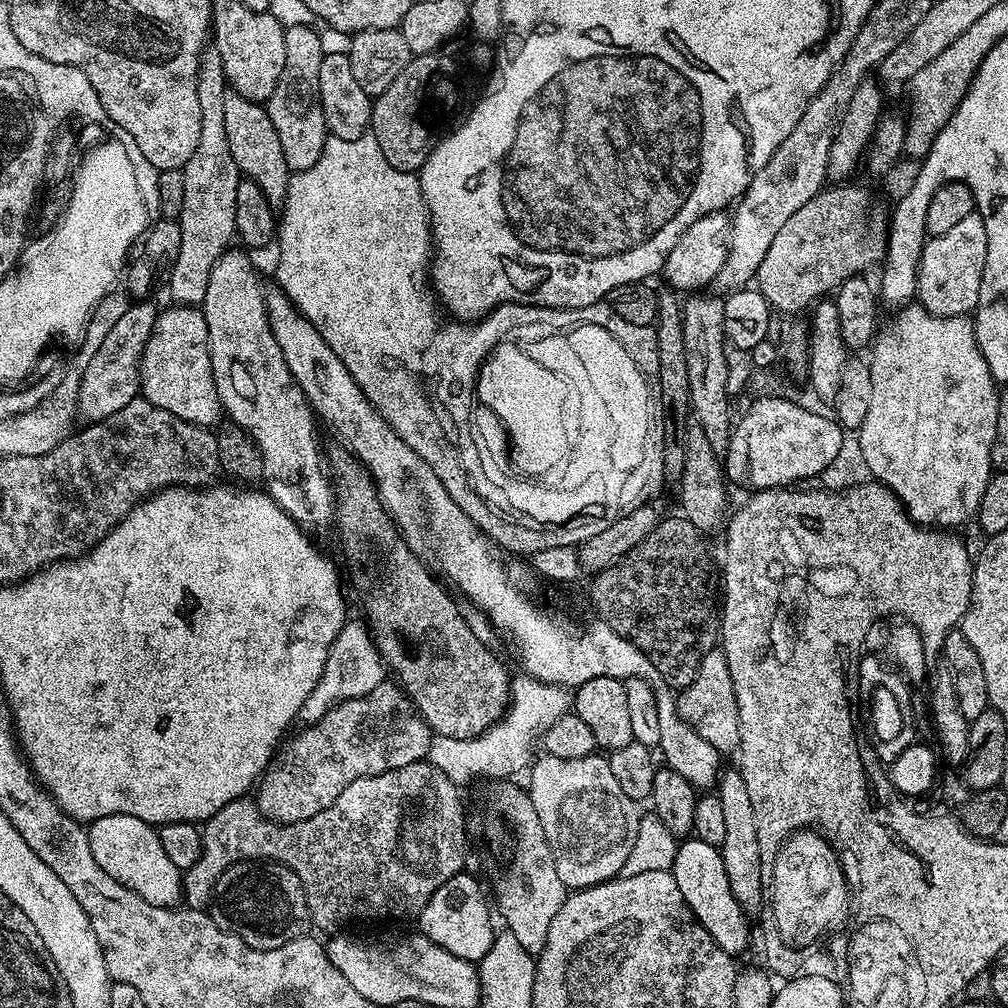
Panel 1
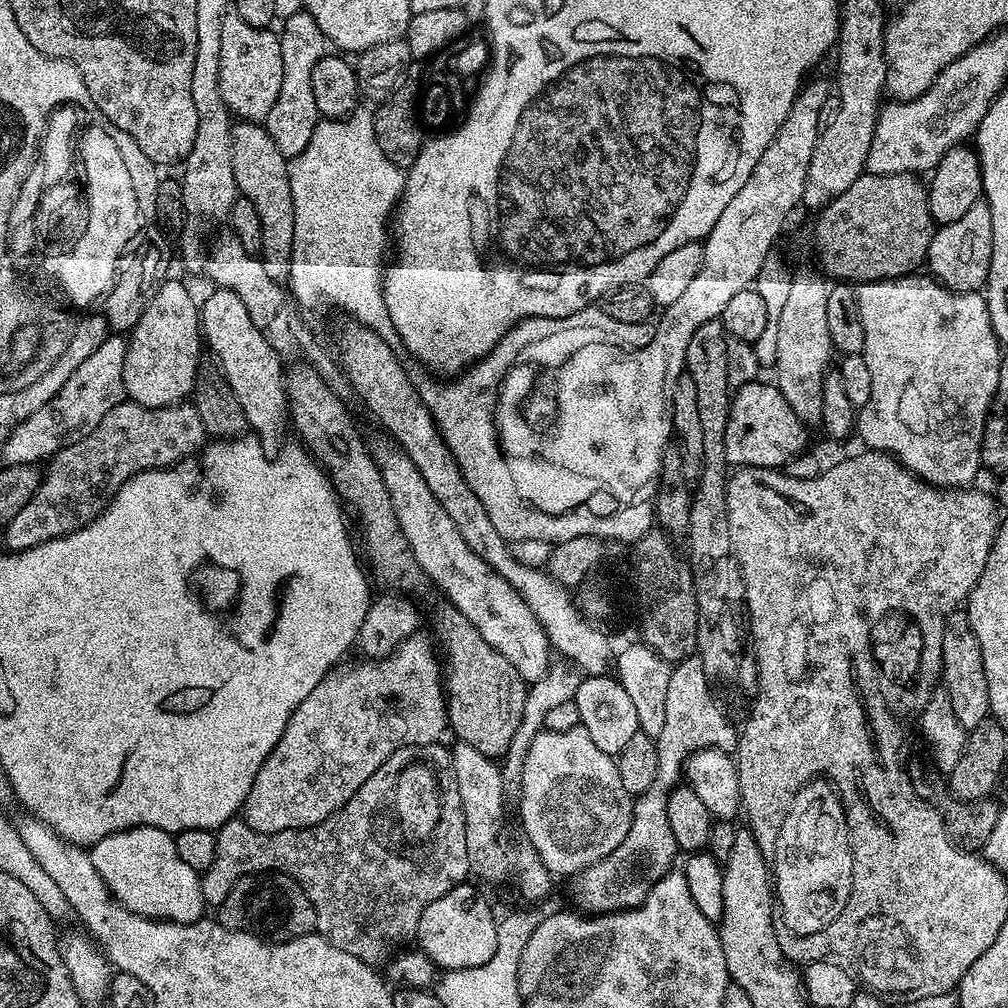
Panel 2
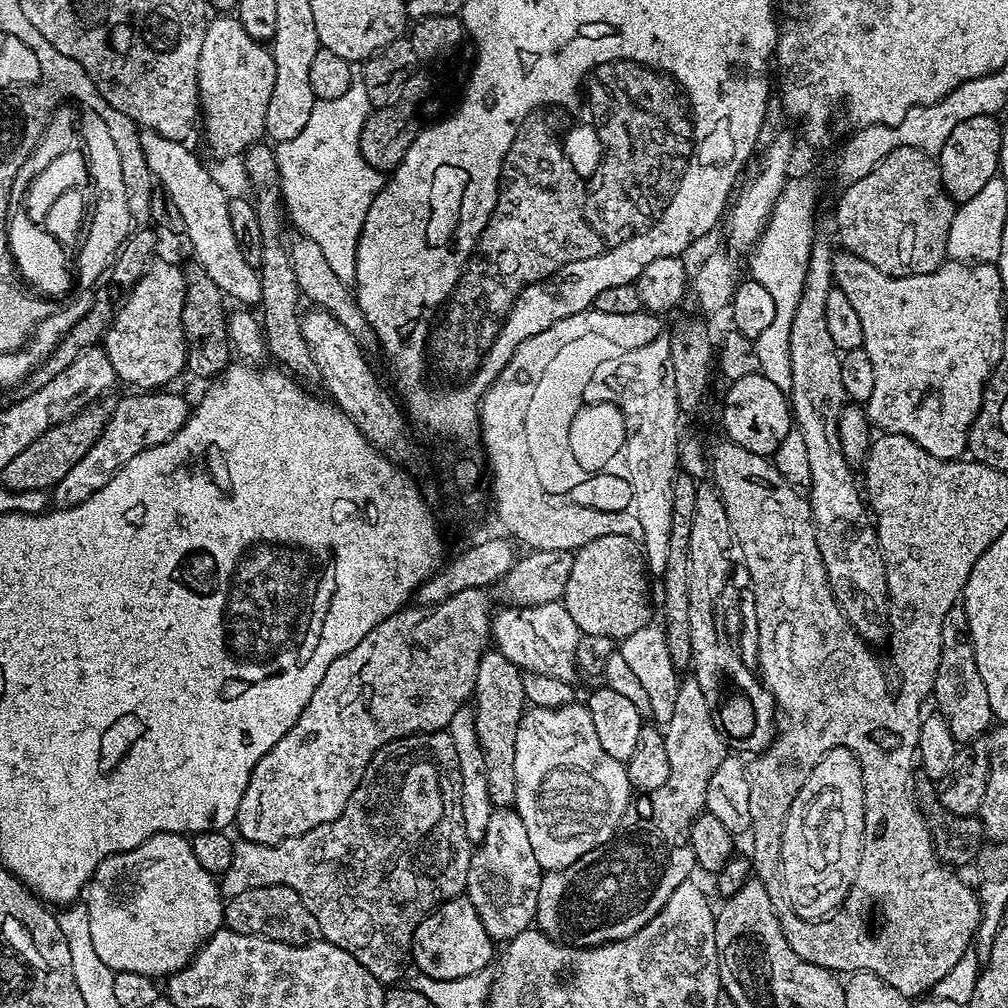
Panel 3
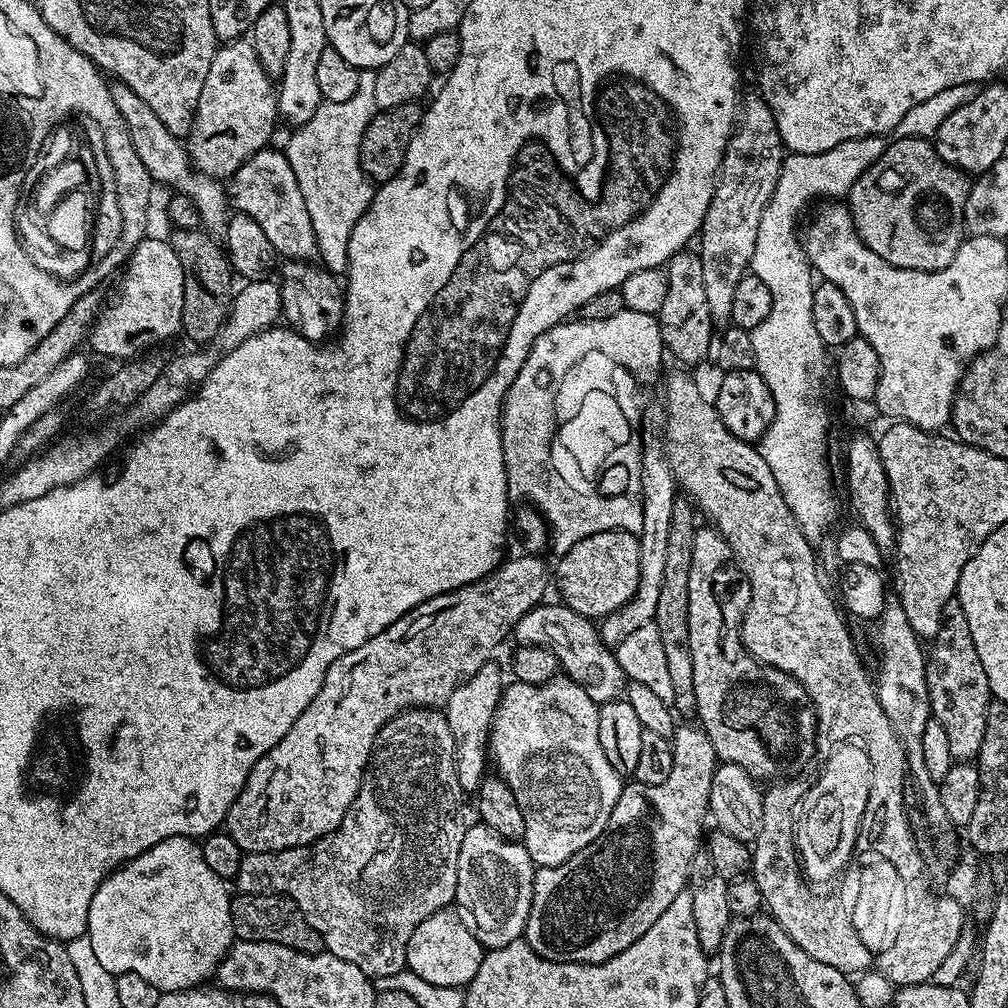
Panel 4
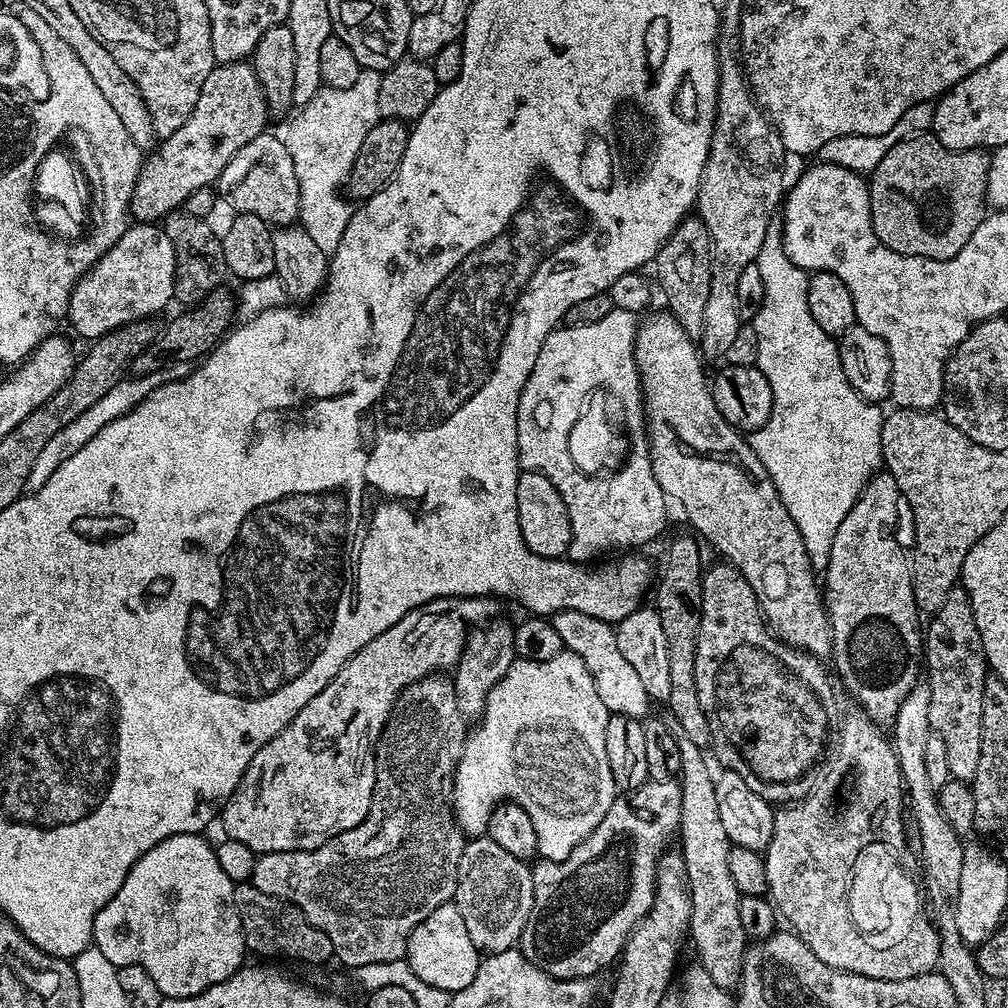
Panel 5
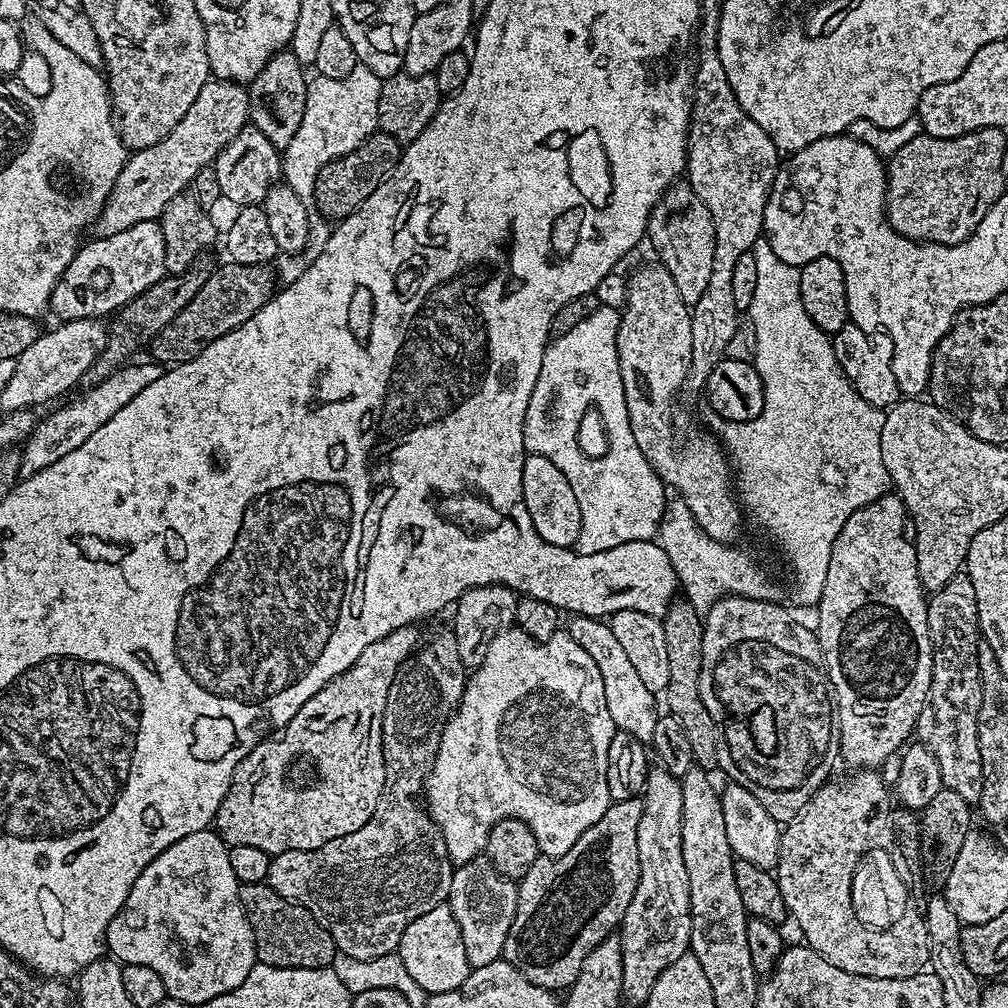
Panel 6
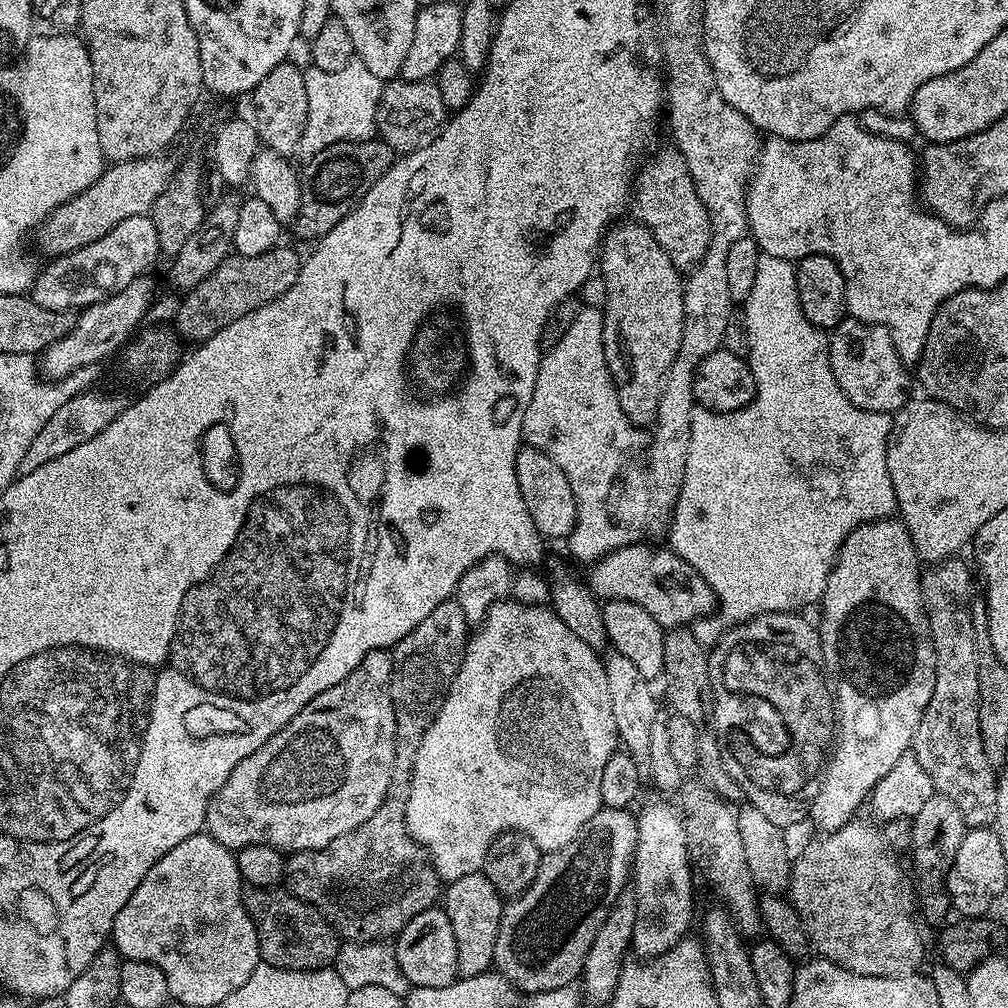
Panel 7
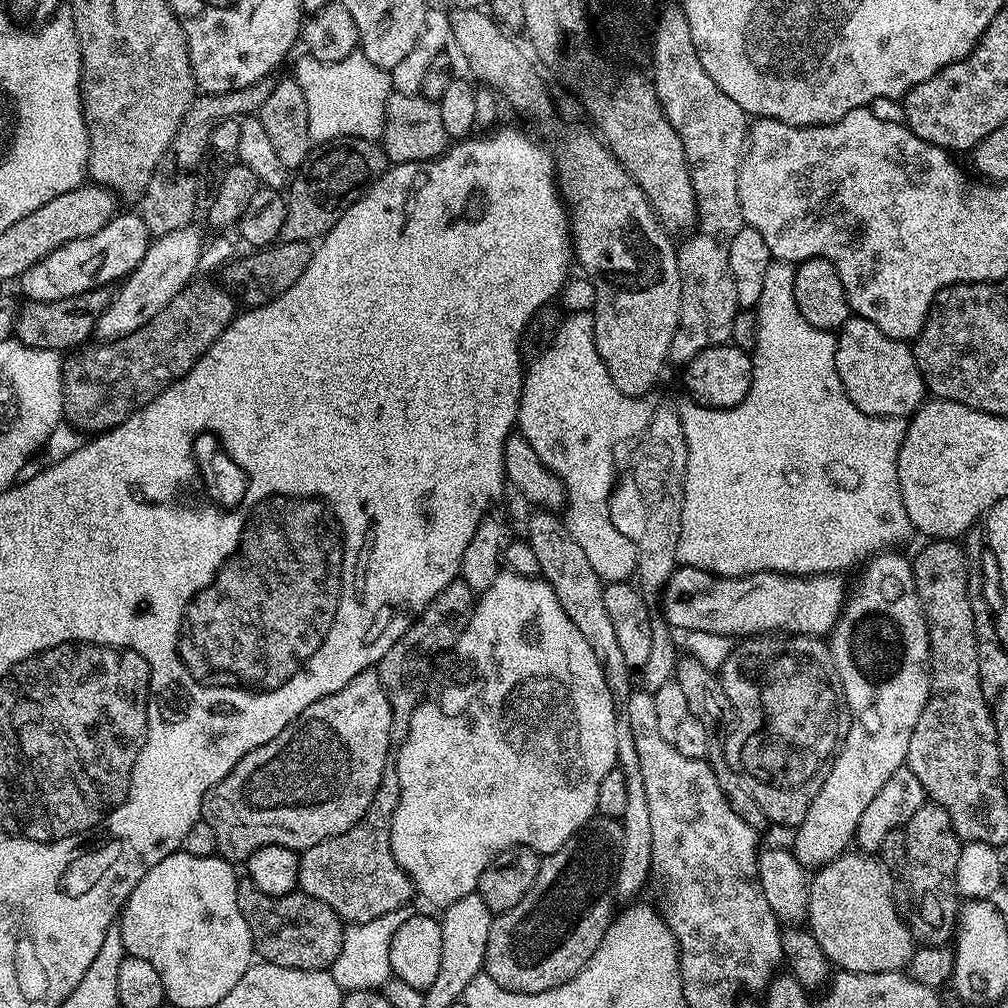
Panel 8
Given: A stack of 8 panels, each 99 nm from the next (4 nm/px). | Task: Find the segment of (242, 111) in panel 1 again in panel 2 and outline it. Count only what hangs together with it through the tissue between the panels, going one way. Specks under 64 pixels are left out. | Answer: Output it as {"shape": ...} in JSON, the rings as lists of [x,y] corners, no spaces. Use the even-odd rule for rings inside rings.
{"shape":[[[240,120],[232,125],[232,165],[234,182],[239,195],[250,198],[262,226],[262,246],[258,253],[266,266],[266,274],[278,282],[289,279],[290,262],[294,250],[294,198],[290,194],[288,177],[289,157],[274,146],[263,123]]]}

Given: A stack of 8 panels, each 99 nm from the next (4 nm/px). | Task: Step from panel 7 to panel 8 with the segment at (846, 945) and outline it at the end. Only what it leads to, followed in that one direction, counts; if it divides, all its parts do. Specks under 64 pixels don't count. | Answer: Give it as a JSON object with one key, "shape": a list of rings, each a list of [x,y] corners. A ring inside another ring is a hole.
{"shape":[[[849,850],[826,866],[815,869],[808,886],[807,927],[816,939],[816,944],[828,955],[829,961],[845,972],[898,972],[907,965],[914,951],[909,925],[905,917],[904,920],[900,917],[900,912],[892,901],[892,876],[876,859],[875,855]]]}

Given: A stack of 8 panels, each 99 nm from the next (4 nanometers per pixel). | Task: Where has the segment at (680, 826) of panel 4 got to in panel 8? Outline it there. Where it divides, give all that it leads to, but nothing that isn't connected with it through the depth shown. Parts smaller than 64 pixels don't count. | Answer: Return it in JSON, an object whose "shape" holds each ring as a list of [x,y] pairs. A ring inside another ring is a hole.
{"shape":[[[600,816],[583,824],[562,847],[541,859],[538,878],[534,878],[534,886],[526,890],[526,898],[522,898],[518,906],[499,913],[490,926],[484,971],[494,978],[494,982],[498,982],[498,986],[522,994],[538,994],[562,986],[584,969],[590,954],[598,950],[612,922],[621,842],[622,826],[619,819]]]}

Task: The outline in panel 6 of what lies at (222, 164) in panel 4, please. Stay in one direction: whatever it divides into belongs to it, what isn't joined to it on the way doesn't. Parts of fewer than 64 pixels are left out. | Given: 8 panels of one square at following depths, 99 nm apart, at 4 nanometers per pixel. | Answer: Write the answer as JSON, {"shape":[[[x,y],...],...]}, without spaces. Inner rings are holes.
{"shape":[[[210,78],[206,86],[202,86],[198,98],[194,98],[190,110],[186,110],[182,122],[178,122],[162,142],[154,142],[149,148],[137,148],[129,155],[122,166],[122,174],[118,174],[118,182],[114,182],[114,190],[110,190],[106,202],[98,209],[95,235],[119,234],[138,222],[159,221],[166,210],[166,202],[185,191],[194,174],[209,167],[230,138],[248,123],[247,87],[235,80]]]}

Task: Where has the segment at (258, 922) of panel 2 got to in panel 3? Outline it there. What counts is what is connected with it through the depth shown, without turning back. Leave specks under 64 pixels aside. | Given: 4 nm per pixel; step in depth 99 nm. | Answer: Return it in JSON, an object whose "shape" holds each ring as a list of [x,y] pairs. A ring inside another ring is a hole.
{"shape":[[[275,884],[274,886],[258,886],[254,890],[246,890],[246,894],[231,897],[224,906],[224,923],[231,932],[247,936],[261,936],[274,942],[306,946],[321,939],[318,918],[306,910],[302,898],[290,890],[290,886]]]}

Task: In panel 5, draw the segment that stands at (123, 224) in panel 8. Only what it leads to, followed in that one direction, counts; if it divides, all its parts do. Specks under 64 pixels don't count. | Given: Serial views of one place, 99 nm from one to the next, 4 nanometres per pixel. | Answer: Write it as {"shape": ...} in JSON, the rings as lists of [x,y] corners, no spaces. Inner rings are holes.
{"shape":[[[154,222],[129,225],[110,250],[76,283],[66,313],[75,332],[93,340],[131,321],[157,315],[175,297],[176,255],[164,228]]]}

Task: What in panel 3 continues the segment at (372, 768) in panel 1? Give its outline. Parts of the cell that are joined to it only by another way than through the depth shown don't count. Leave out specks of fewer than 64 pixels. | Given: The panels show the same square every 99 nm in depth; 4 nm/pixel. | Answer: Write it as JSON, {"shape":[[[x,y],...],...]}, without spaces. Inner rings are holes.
{"shape":[[[467,588],[446,598],[446,602],[429,608],[424,606],[419,606],[420,608],[405,607],[403,610],[395,612],[390,618],[383,620],[378,626],[374,626],[374,630],[370,630],[370,634],[366,634],[366,638],[362,638],[362,642],[358,642],[358,646],[354,646],[354,650],[346,650],[346,654],[334,658],[334,662],[330,662],[330,670],[326,670],[326,674],[322,674],[322,682],[318,682],[318,690],[314,690],[314,698],[310,698],[306,710],[302,710],[302,714],[298,718],[298,722],[294,722],[294,726],[290,726],[290,730],[286,730],[286,734],[282,734],[282,738],[278,738],[278,742],[274,742],[272,749],[260,759],[258,766],[254,766],[254,774],[250,774],[246,794],[242,794],[242,802],[238,806],[236,815],[234,828],[235,831],[240,831],[239,839],[259,844],[277,844],[286,838],[306,834],[319,824],[334,822],[334,818],[338,818],[342,814],[342,810],[346,810],[346,802],[350,802],[350,794],[354,794],[354,790],[362,782],[362,778],[366,774],[366,766],[374,758],[378,749],[389,744],[391,740],[421,731],[425,727],[424,716],[432,716],[431,727],[433,729],[447,729],[456,711],[465,707],[467,700],[464,699],[467,696],[469,699],[473,695],[476,687],[476,675],[480,669],[480,659],[490,648],[488,594],[482,588]]]}

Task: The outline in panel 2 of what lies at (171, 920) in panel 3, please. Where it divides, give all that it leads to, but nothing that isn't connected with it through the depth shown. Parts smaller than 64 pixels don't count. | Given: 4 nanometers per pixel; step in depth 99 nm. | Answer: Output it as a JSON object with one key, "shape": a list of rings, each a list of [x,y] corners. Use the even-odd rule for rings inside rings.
{"shape":[[[145,824],[140,828],[127,828],[124,832],[115,832],[91,845],[88,857],[90,862],[94,862],[94,870],[102,874],[102,882],[106,882],[112,892],[112,899],[134,914],[148,916],[152,920],[173,920],[176,924],[192,924],[205,915],[201,873],[190,870],[190,865],[178,858],[178,846],[173,833]]]}

